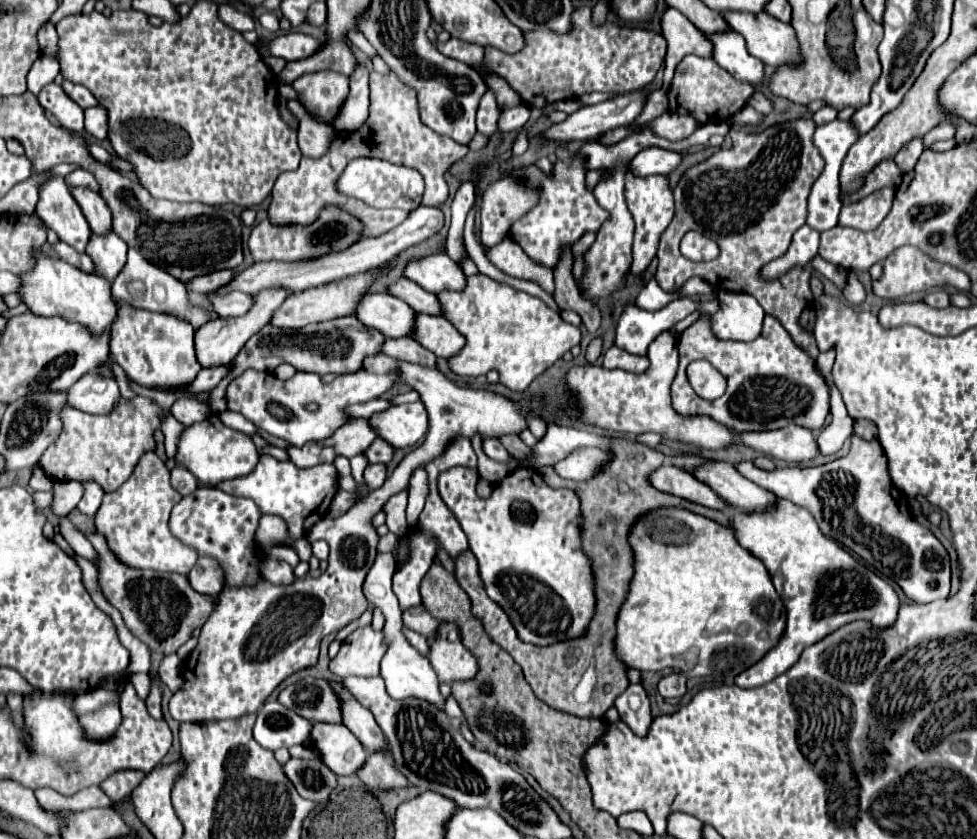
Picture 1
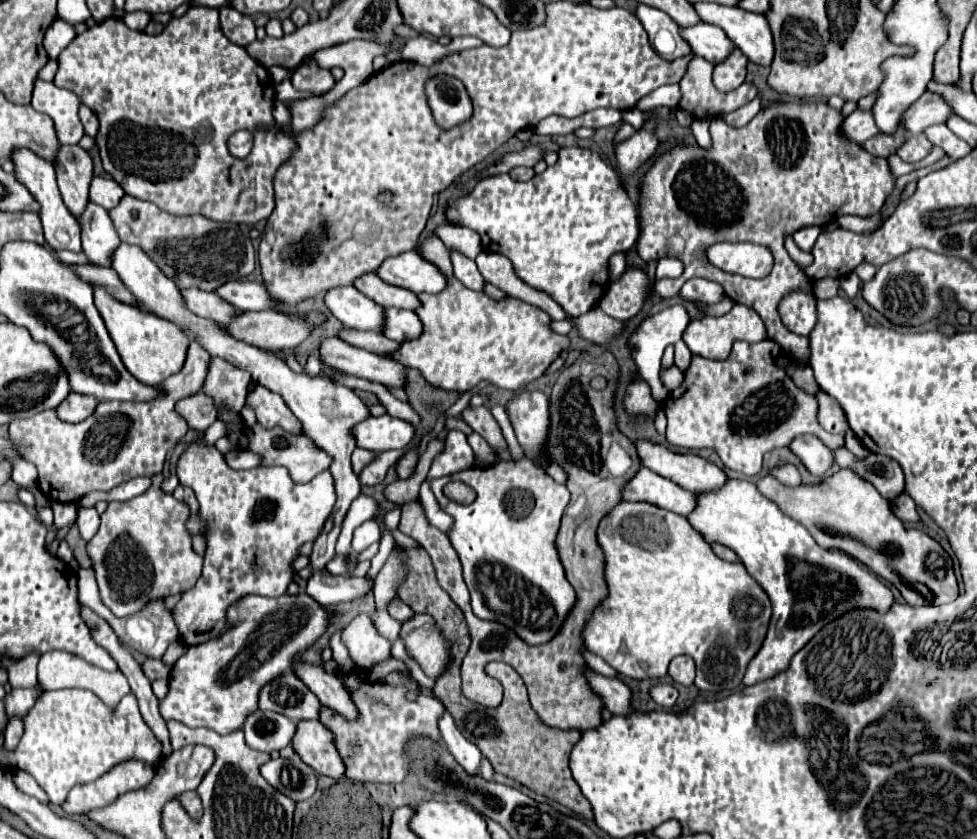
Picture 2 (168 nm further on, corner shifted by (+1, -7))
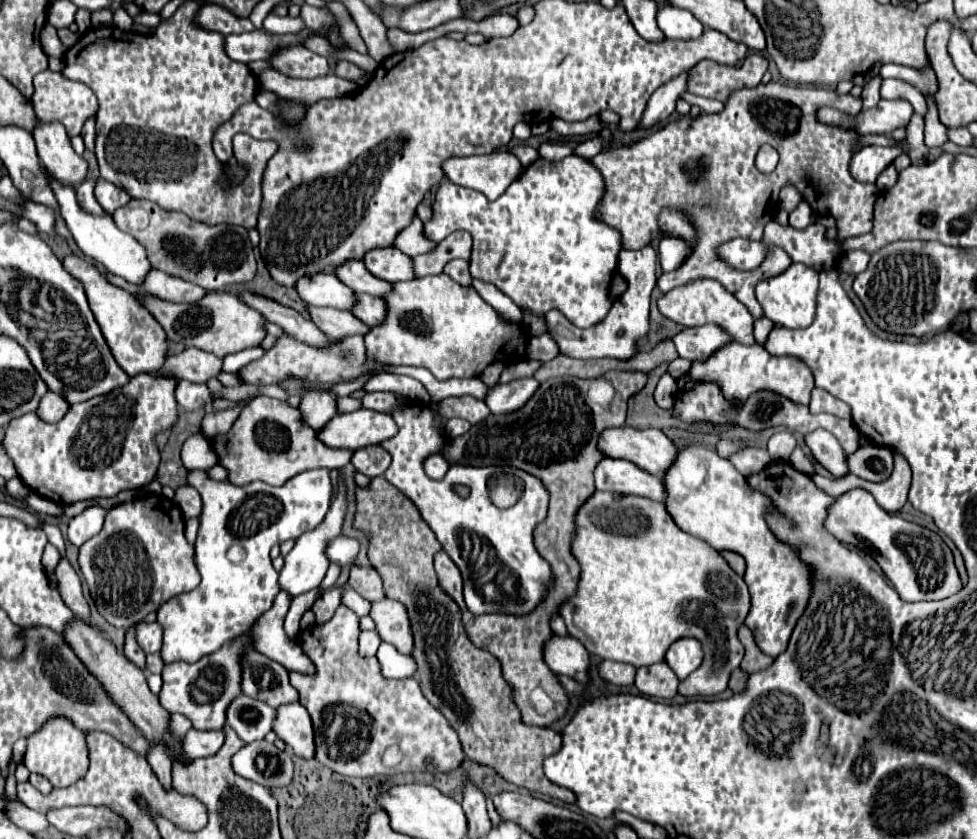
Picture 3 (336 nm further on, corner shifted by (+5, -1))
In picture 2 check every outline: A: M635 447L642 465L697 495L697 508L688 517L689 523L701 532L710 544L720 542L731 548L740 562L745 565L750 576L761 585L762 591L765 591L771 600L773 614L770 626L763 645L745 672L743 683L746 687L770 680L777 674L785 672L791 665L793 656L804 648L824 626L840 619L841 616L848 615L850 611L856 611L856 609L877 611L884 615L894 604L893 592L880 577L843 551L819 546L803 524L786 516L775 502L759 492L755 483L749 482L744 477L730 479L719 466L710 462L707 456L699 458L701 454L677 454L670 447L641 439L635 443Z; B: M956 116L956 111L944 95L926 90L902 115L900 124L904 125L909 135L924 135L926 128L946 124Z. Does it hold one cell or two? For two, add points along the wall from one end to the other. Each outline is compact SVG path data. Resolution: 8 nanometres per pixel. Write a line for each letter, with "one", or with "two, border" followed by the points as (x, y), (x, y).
A: two, border (730, 479), (719, 489), (697, 495)
B: one

